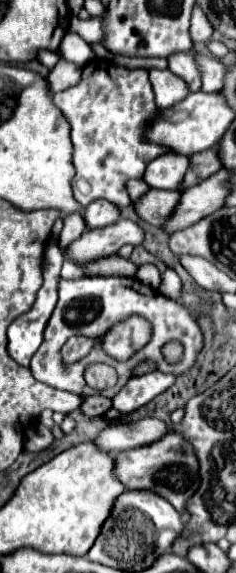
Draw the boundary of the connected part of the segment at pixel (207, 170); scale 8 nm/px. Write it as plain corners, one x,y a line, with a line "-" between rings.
216,147
214,149
206,149
206,151
200,151
198,155
192,155
190,157
190,167
182,179
182,187
180,191
188,189
188,187
194,187
202,181
206,181
208,177
212,177
216,171
220,171
220,163
218,163
218,153
216,153

